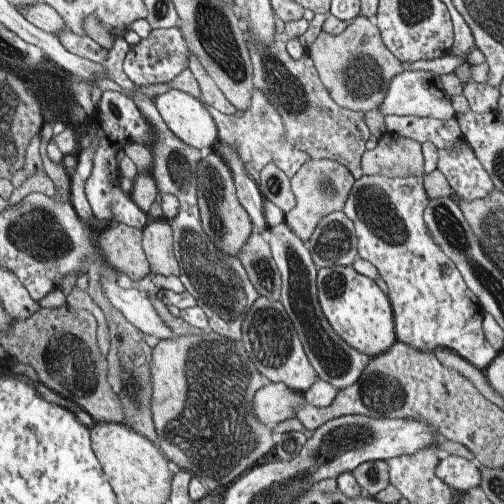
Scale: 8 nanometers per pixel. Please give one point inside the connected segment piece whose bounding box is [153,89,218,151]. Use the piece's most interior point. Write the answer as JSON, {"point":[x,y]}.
{"point":[184,115]}

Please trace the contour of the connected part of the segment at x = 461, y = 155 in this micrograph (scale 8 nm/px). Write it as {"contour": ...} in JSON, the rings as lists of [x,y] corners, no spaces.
{"contour":[[[462,146],[460,150],[438,149],[438,156],[437,168],[446,177],[456,199],[478,200],[496,189],[488,172],[484,170],[470,146]]]}

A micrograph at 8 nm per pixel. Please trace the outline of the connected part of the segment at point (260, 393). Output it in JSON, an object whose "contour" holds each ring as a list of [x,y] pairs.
{"contour":[[[265,381],[254,394],[252,410],[264,426],[273,428],[287,418],[294,418],[294,410],[304,404],[303,393],[290,390],[287,384]]]}

